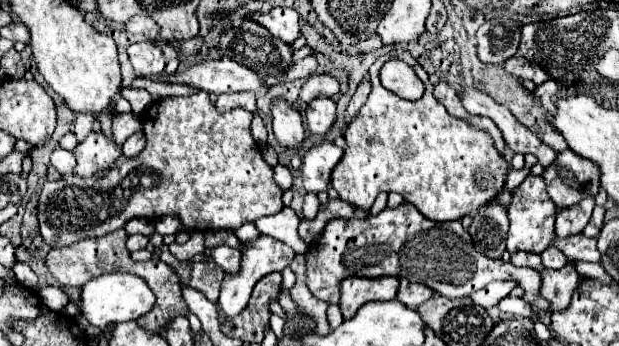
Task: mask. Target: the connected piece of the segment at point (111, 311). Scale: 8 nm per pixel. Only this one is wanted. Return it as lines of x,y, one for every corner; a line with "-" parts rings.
106,273
96,279
90,279
82,287
80,295
80,309
82,315
98,329
106,329
108,323
112,321
132,321
138,319
140,315
148,313
154,307
154,293
148,289
146,281
138,275
130,273

